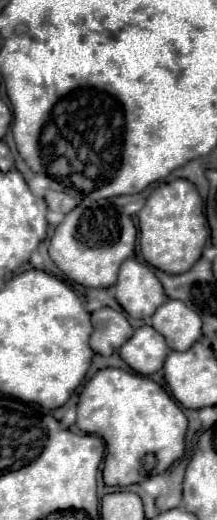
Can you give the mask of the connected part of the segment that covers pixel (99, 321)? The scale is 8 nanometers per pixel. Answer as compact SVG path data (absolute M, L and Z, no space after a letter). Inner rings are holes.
M111 307L93 311L91 321L93 333L89 337L89 345L99 355L115 353L133 335L133 327L125 319L125 315L113 311Z

